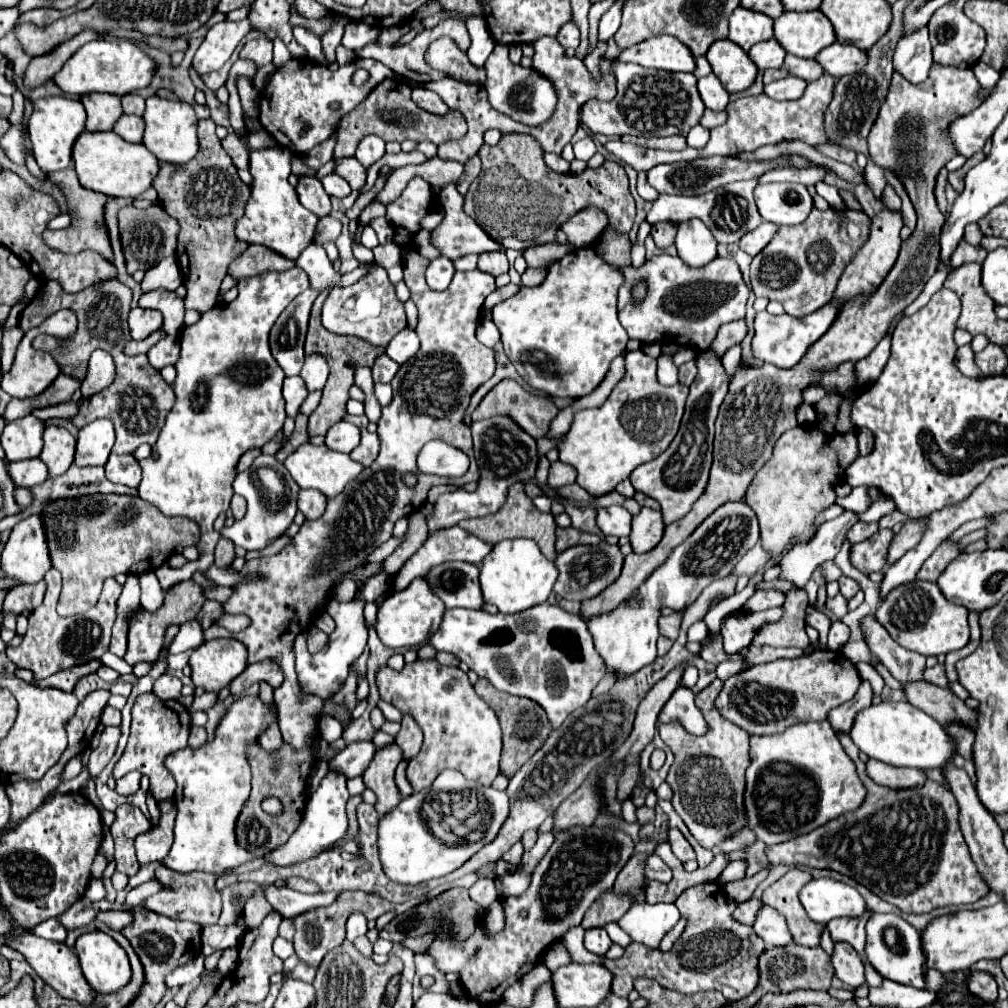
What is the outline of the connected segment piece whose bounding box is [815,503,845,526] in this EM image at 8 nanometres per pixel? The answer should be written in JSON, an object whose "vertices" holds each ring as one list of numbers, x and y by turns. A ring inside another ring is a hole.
{"vertices":[[834,503,827,510,819,514,817,520,815,520,815,525,820,526,821,524,823,524,823,522,840,516,844,511,845,511,844,508]]}

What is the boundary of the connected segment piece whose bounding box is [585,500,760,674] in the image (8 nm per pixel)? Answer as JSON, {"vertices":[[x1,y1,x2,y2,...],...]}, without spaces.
{"vertices":[[737,500,737,502,725,502,721,504,709,518,705,518,697,530,683,542,679,544,677,548,673,548,673,552,669,554,669,558,637,588,635,594,631,594,627,600,623,600,613,612,607,612,603,616,591,616,587,618,587,626,589,626,589,632,593,634,593,640,595,640,595,648,597,652,603,656,605,664,609,670,615,670,619,674,633,674,637,672,639,668,651,664,657,656,657,648,655,648,655,642,659,638,659,628,657,628,657,620,661,616,661,610,663,608,689,608,701,594,701,590,707,586,707,580,703,580,701,574,689,574,687,572,687,566,685,566,685,558,687,558,687,552,701,540,707,538,709,532,713,532,713,528,723,520,723,518,729,518,729,516,739,516,741,520,745,520,745,540,739,548,739,552,735,556,731,556,727,560,727,564,715,572,717,576,729,576,731,570,735,568,735,564,743,558,743,554,755,546,760,538,760,530,757,516,755,512,749,508,749,504]]}

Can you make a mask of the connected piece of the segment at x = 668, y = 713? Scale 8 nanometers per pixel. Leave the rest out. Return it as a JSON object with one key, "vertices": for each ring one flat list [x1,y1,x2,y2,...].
{"vertices":[[679,686,673,696,669,698,669,702,663,706,661,714,659,714,661,722,669,722,669,720,681,720,681,724,685,724,685,728,693,734,703,734,705,728,705,720,701,716,701,712,695,706,695,694,691,688,687,686]]}

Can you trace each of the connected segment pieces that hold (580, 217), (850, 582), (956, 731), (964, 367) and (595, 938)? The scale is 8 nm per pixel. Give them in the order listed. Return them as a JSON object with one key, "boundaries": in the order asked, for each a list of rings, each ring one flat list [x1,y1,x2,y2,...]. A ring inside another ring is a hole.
{"boundaries":[[[585,208,581,212,577,212,573,218,569,218,561,230,567,234,569,242,575,248,589,248,593,244,593,240,597,240,601,236,601,232,605,230,605,214,597,208]],[[841,576,837,582,839,582,839,588,841,588,841,594,843,594,847,600,849,600,849,598,853,598,853,596,857,594,857,590,859,590,857,580,853,580,853,578]],[[953,722,951,726,947,724,947,732,957,738,957,742,959,742,959,754,963,758,971,760,971,746,973,746,973,740,975,740,975,732,969,726,957,724,957,722]],[[971,344,961,346,961,348,957,350,955,364,957,364,957,368,959,368,965,376,971,376,971,378,983,378,981,370,979,370,977,364,975,364,975,352,973,352]],[[589,928,585,930,585,948,593,954,603,956,611,946,611,938,607,936,605,928]]]}

